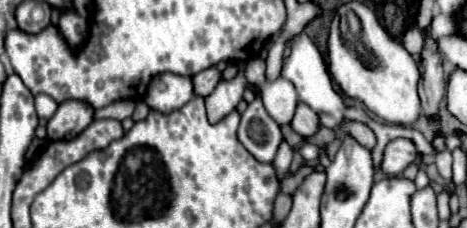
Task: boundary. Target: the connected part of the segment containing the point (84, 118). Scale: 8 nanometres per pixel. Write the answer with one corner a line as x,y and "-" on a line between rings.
65,100
49,118
47,140
75,138
81,130
85,130
85,126
89,126
89,122
93,122
93,108
87,102

